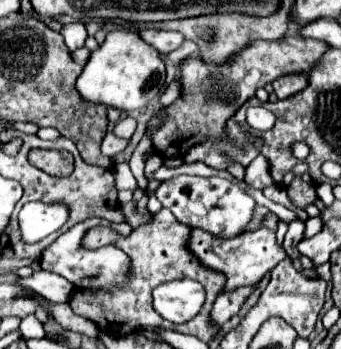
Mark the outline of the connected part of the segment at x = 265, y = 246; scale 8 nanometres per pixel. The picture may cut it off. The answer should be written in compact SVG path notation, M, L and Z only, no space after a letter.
M192 228L186 248L204 268L226 276L226 284L222 286L222 292L230 292L242 286L256 286L268 270L272 270L280 260L286 258L286 252L276 244L274 232L264 230L264 228L254 230L254 232L244 232L236 238L226 238L226 240L218 236L214 238L214 234L206 230Z

